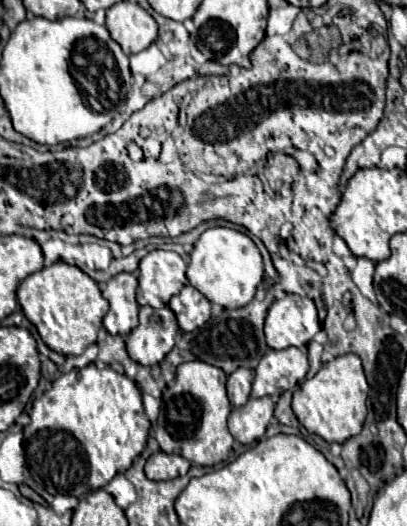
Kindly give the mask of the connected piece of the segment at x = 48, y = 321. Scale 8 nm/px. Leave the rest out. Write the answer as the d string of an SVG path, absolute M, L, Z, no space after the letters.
M55 262L49 268L43 268L27 276L19 290L17 300L23 308L23 314L37 328L41 340L59 354L83 354L83 350L97 340L103 316L109 310L109 302L101 296L101 290L95 280L91 280L81 268Z

